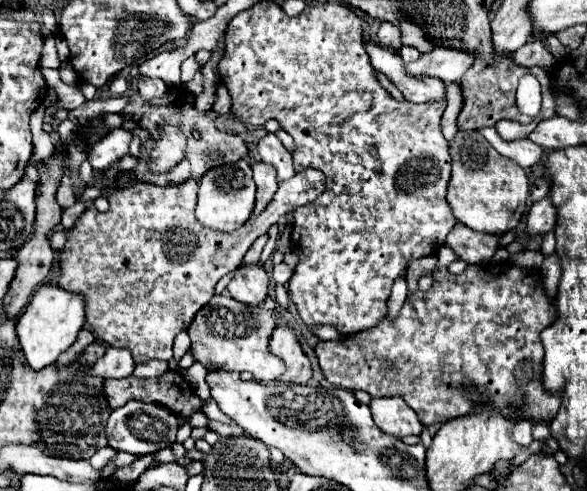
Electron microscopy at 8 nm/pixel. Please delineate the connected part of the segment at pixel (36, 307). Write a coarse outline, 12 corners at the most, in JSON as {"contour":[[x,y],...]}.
{"contour":[[42,284],[16,324],[34,370],[86,324],[84,296]]}

